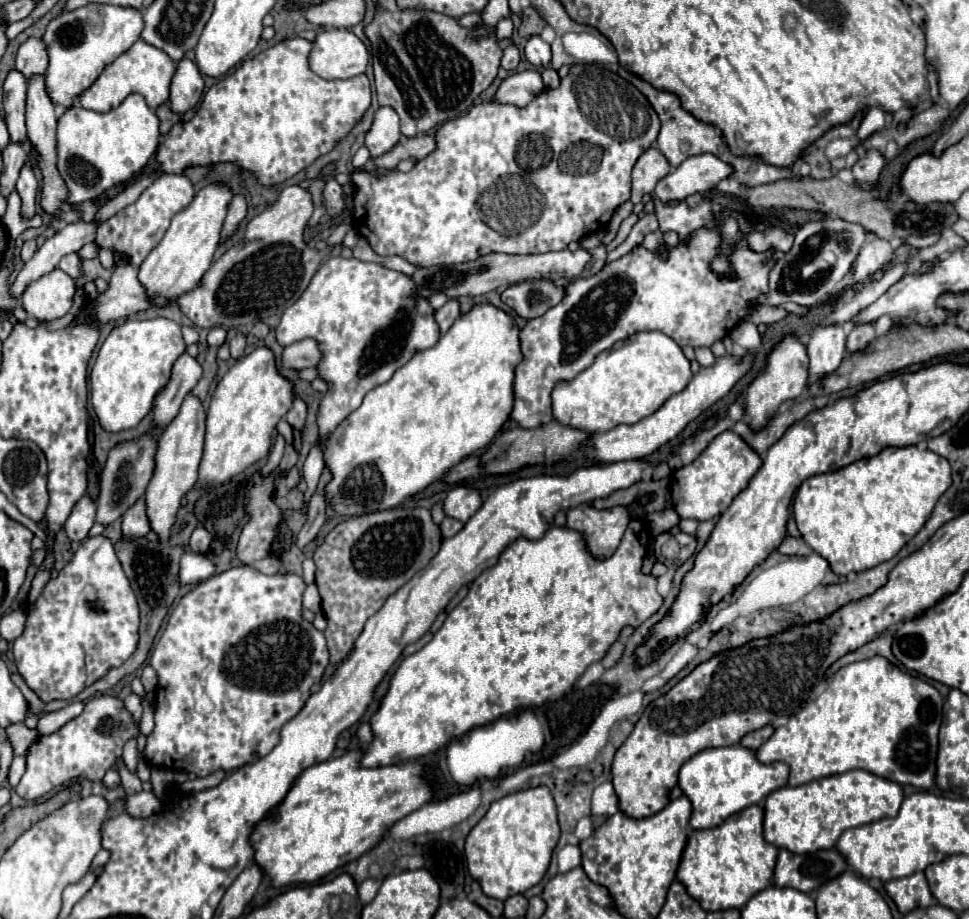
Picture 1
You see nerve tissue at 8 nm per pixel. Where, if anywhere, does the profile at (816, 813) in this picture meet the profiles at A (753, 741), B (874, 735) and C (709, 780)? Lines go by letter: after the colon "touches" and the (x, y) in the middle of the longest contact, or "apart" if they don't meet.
A: apart
B: touches (848, 771)
C: touches (773, 791)

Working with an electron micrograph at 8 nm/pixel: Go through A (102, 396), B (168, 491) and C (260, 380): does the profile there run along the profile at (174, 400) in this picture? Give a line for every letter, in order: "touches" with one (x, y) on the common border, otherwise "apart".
A: touches (167, 381)
B: touches (179, 409)
C: apart

